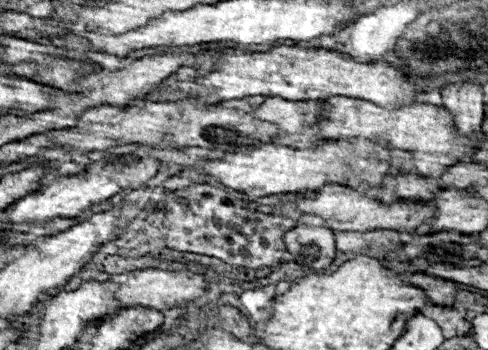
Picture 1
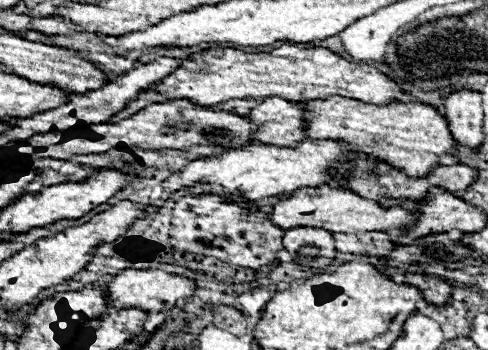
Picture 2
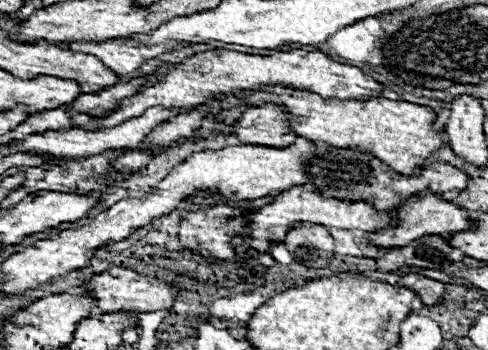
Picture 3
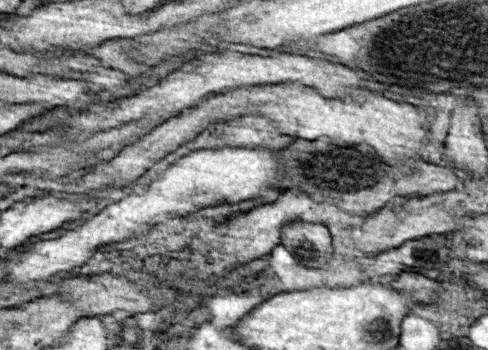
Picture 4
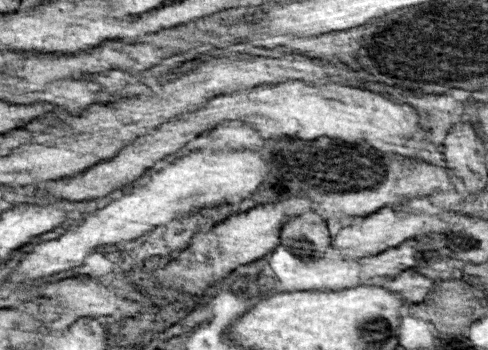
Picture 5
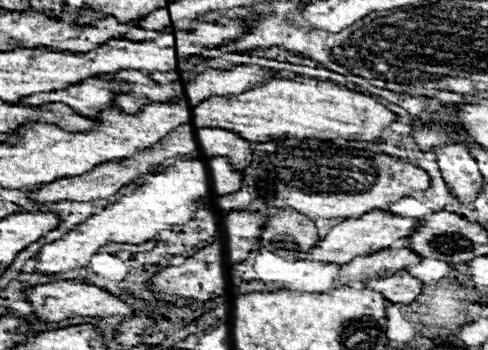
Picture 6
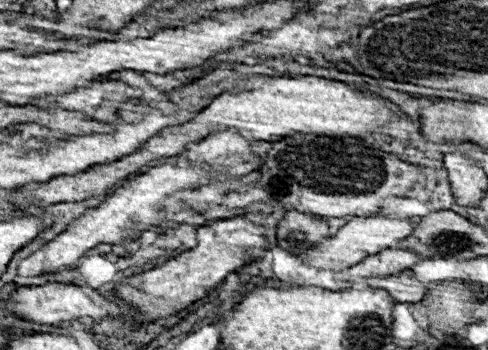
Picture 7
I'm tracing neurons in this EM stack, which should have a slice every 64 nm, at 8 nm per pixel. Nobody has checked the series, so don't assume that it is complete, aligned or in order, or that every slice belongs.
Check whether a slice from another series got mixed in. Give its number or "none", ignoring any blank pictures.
none

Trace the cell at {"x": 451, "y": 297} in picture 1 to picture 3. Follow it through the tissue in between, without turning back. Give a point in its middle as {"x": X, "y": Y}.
{"x": 430, "y": 292}

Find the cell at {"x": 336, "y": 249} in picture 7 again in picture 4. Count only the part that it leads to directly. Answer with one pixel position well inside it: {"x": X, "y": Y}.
{"x": 405, "y": 218}

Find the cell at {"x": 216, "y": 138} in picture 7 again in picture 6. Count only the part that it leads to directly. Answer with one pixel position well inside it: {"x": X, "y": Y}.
{"x": 210, "y": 143}

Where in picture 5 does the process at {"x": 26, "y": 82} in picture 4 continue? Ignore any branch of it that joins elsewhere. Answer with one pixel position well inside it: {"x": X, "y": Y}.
{"x": 73, "y": 96}

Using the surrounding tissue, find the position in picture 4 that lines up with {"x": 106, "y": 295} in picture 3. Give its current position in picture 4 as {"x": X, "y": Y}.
{"x": 106, "y": 295}

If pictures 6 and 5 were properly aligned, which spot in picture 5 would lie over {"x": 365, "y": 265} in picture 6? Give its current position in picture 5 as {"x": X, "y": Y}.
{"x": 374, "y": 264}

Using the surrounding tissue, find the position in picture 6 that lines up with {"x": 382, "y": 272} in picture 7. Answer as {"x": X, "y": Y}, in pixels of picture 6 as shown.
{"x": 373, "y": 273}

